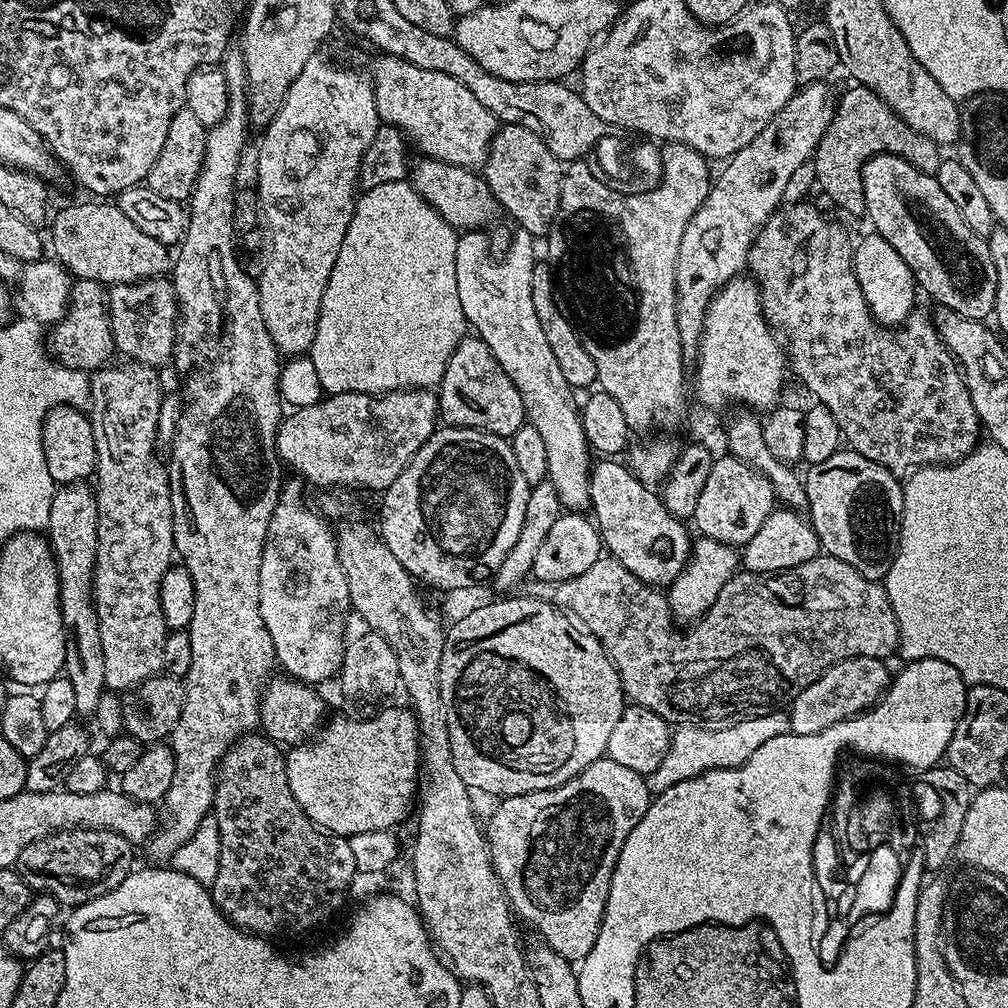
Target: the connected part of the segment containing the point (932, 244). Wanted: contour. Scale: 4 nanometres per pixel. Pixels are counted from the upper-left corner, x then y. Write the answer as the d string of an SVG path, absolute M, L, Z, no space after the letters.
M878 154L865 162L860 181L864 191L866 220L872 223L871 227L877 234L894 246L894 250L898 250L898 254L902 254L914 274L919 291L937 300L935 303L939 307L954 310L958 316L987 321L994 310L994 290L998 287L987 239L974 234L974 230L966 226L966 218L958 214L954 202L950 202L942 186L938 186L936 177L918 170L901 156Z

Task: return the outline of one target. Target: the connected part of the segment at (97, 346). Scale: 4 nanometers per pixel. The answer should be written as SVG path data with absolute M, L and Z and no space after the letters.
M76 280L72 286L72 302L68 313L59 322L51 325L46 336L46 347L56 363L80 372L93 373L107 365L114 356L112 327L108 317L105 285L97 280Z

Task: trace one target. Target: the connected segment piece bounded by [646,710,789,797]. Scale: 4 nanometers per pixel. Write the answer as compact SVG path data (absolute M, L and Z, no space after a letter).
M780 710L761 716L736 718L723 726L685 722L673 731L670 750L666 750L666 758L658 764L658 770L646 777L649 793L655 797L670 790L670 786L678 786L678 782L686 778L694 778L715 768L742 766L742 762L746 762L750 754L762 746L762 742L770 742L770 738L778 738L788 731L788 717Z

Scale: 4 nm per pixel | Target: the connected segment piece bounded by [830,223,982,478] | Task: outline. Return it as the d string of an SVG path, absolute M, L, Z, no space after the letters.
M839 223L835 224L832 227L832 409L830 409L830 414L834 414L834 419L838 422L841 437L851 451L870 458L870 462L878 462L898 478L907 477L917 468L927 468L929 464L953 464L966 458L975 450L977 444L981 443L982 425L980 415L974 410L974 402L970 402L964 374L957 365L956 357L940 340L933 317L929 313L927 316L926 313L920 312L921 310L913 311L912 315L895 330L889 330L874 319L870 306L862 294L862 286L858 286L858 278L854 274L853 247L853 237L848 237Z

